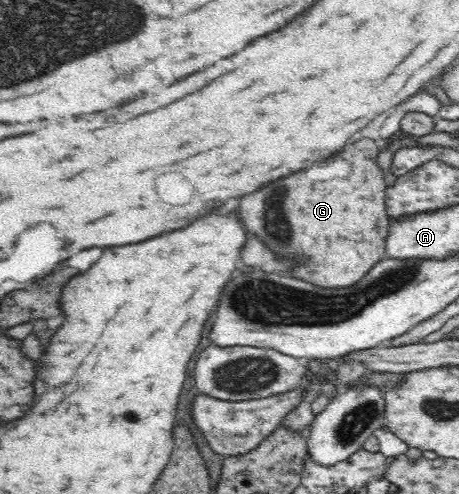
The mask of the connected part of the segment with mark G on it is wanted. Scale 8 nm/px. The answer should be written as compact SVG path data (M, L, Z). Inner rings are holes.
M375 139L353 140L351 146L343 148L337 158L313 164L313 168L309 168L307 172L281 180L281 192L277 192L273 184L267 184L257 194L249 194L239 200L239 210L243 212L251 232L265 240L265 243L277 252L277 258L291 260L285 267L289 275L295 275L297 280L318 287L349 288L350 285L357 284L378 261L390 258L387 253L389 216L385 192L391 185L385 181L385 169L379 163L381 152L383 149Z

